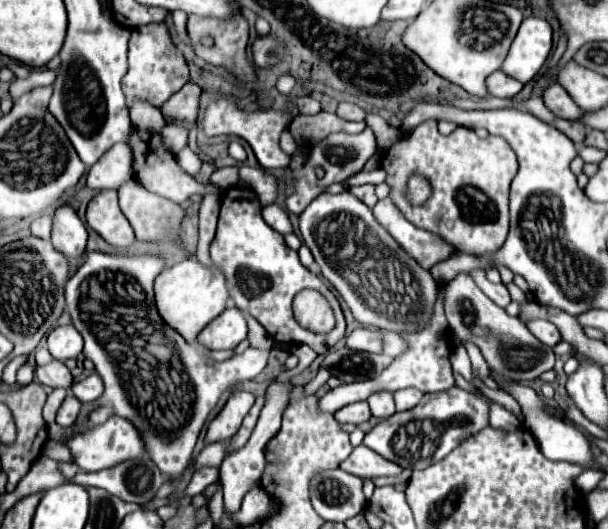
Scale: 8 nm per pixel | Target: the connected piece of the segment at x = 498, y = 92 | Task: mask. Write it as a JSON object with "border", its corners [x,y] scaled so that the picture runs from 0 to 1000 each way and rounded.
{"border":[[[816,132],[799,147],[799,166],[813,185],[845,185],[859,170],[859,155],[832,144],[826,132]]]}

